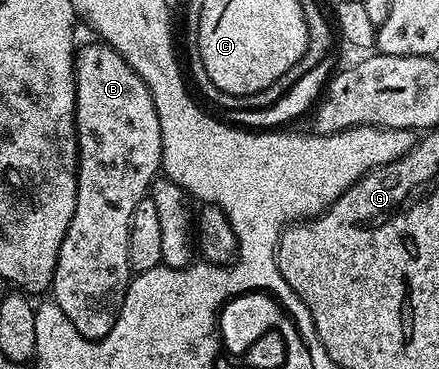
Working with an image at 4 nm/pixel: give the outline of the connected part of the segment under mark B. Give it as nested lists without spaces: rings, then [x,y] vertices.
[[[100,42],[97,43],[83,48],[82,51],[80,48],[75,55],[77,69],[77,204],[75,205],[75,213],[71,217],[71,225],[63,237],[63,245],[59,249],[59,258],[57,259],[57,268],[53,270],[51,280],[51,299],[52,302],[56,303],[58,312],[64,318],[69,319],[71,325],[75,325],[75,329],[80,333],[82,339],[92,339],[94,341],[103,338],[107,333],[111,333],[111,329],[117,320],[117,314],[121,312],[125,290],[128,289],[131,278],[131,268],[127,257],[129,218],[138,201],[146,198],[148,191],[145,190],[148,189],[149,182],[156,175],[159,175],[161,165],[161,130],[159,129],[158,117],[155,113],[149,90],[120,53],[102,45]]]

